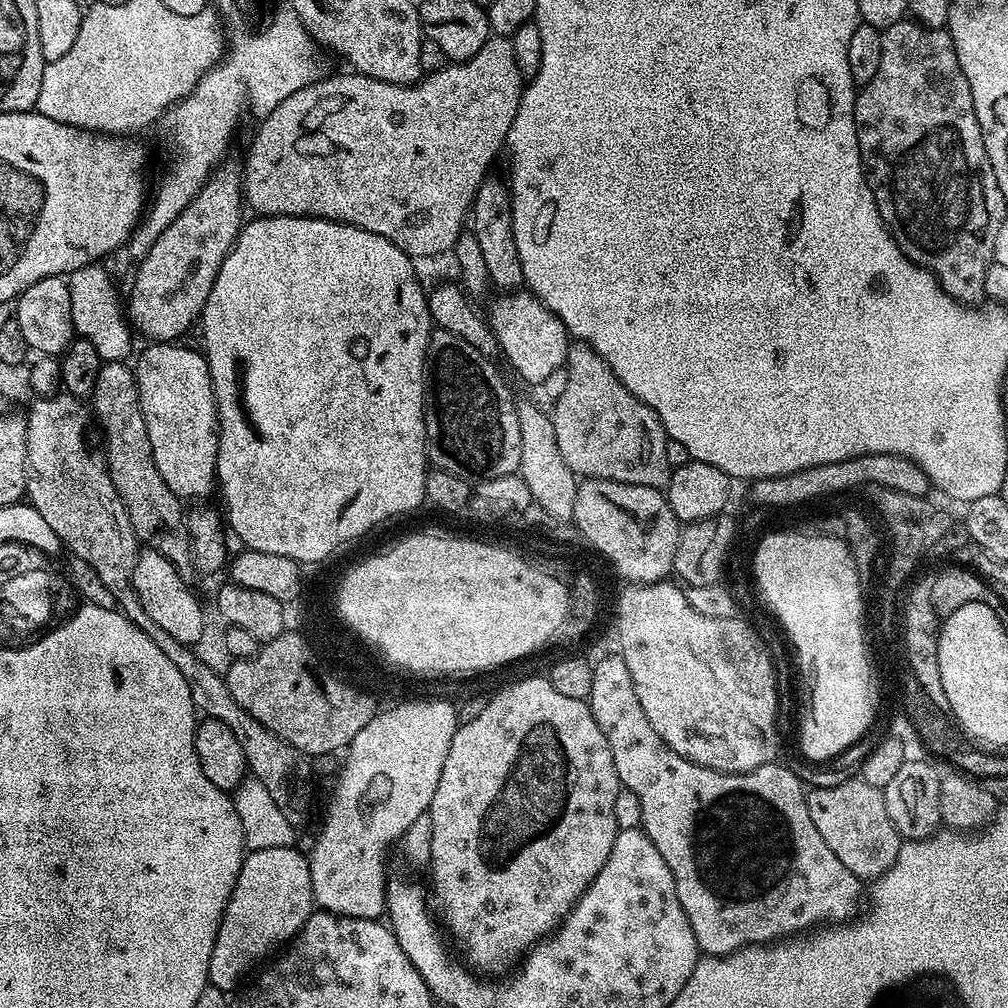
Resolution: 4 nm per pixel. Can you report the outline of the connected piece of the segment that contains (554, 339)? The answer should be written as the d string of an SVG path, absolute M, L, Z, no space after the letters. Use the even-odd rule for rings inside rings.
M527 290L497 296L500 297L486 312L486 319L500 344L503 359L508 359L513 370L528 384L540 384L550 379L559 368L561 371L568 359L570 337L555 312Z

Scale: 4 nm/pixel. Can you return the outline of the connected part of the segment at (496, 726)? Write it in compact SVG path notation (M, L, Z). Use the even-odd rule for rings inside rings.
M543 675L528 676L525 680L514 681L509 688L502 689L496 697L493 695L489 699L486 710L482 710L482 714L478 714L474 722L466 722L457 727L450 742L450 754L446 754L446 766L442 766L442 778L438 778L438 790L434 790L430 809L434 826L430 865L433 888L431 891L434 893L435 903L436 900L440 903L439 915L442 917L447 935L454 944L456 939L455 947L458 952L460 947L461 952L459 955L477 973L507 973L536 941L544 939L559 928L560 921L580 901L581 894L591 886L594 878L598 878L598 870L602 870L602 866L606 866L606 858L610 858L610 850L614 846L614 838L618 831L614 822L614 798L618 798L621 787L618 770L614 770L614 754L610 754L606 734L602 734L602 730L598 730L598 722L594 722L594 714L587 699L566 698L561 692L554 690L550 680Z

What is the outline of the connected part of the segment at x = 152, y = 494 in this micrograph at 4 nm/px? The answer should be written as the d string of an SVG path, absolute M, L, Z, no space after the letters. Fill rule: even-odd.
M121 361L101 363L98 382L94 382L90 397L90 408L95 423L97 420L104 431L102 456L114 482L114 490L118 490L118 498L122 498L126 514L130 514L130 526L137 541L144 548L153 548L162 554L162 558L173 564L184 580L191 581L198 569L192 555L186 508L174 490L166 486L162 474L158 474L158 466L154 466L154 454L150 450L150 434L146 434L146 418L142 418L135 371Z

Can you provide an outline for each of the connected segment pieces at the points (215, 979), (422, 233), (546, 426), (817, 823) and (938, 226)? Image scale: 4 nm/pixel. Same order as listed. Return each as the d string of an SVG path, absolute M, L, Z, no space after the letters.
M274 846L273 848L253 848L247 853L242 862L242 866L238 870L238 878L234 882L234 890L228 899L226 910L222 914L222 922L218 930L218 938L214 938L214 950L210 958L210 970L208 971L208 983L213 988L220 988L224 993L231 993L231 988L255 966L259 960L264 960L276 947L287 945L289 942L296 939L296 935L302 930L302 926L311 918L314 911L314 901L312 899L312 883L310 882L310 866L308 865L308 857L302 851L299 852L299 847L293 846Z
M493 35L484 43L482 50L474 54L474 58L463 62L445 63L443 68L427 73L411 85L394 85L372 77L351 75L325 75L310 86L290 94L286 102L274 106L272 113L257 123L260 125L252 136L248 157L242 160L243 199L247 207L252 207L256 216L316 216L319 220L337 220L343 224L353 224L394 242L398 250L413 258L451 253L458 242L460 232L466 228L466 221L472 211L472 199L476 197L476 191L482 181L489 175L488 167L495 162L499 152L501 155L505 147L508 131L514 122L514 114L518 114L520 96L526 87L526 77L518 70L518 62L514 62L514 46L511 39Z
M519 397L516 401L518 410L519 430L522 437L522 458L520 459L519 475L522 476L526 486L530 487L533 503L536 503L552 516L570 520L575 504L575 494L578 478L566 466L566 462L559 453L557 434L551 415L540 410L530 399Z
M853 778L844 780L841 784L832 784L829 788L816 788L807 793L810 818L814 821L814 827L818 834L830 846L831 852L837 856L838 862L850 870L862 882L874 882L879 876L884 876L900 853L902 837L900 831L890 822L890 814L886 814L886 802L881 789L870 786L865 780Z
M905 18L883 29L880 37L882 38L882 58L878 65L878 74L874 74L874 78L870 78L870 82L857 91L854 106L864 176L876 199L882 222L888 227L888 233L900 248L900 255L910 258L917 266L925 268L930 275L935 276L936 281L944 287L946 295L954 297L965 306L979 305L986 296L984 292L986 270L997 255L995 254L996 239L999 238L1000 227L1004 224L1006 202L1002 198L998 178L994 178L994 166L990 166L990 158L986 154L982 130L978 126L978 114L974 114L974 94L970 94L970 82L966 82L966 74L962 74L962 66L958 66L958 54L954 50L952 35L944 28L927 28L925 24L915 19Z

